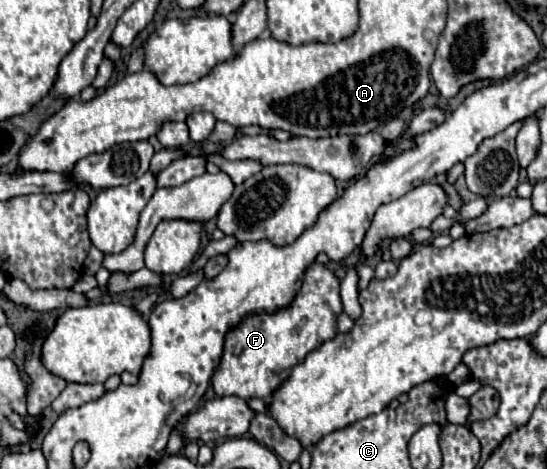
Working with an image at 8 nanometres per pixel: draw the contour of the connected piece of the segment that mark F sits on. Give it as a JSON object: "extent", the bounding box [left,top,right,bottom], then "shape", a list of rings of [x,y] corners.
{"extent":[212,261,342,399],"shape":[[[314,261],[304,271],[302,287],[288,307],[274,313],[250,313],[226,333],[222,357],[212,375],[216,395],[266,399],[290,375],[292,367],[304,359],[304,355],[336,337],[340,313],[342,301],[338,277],[326,265]]]}

